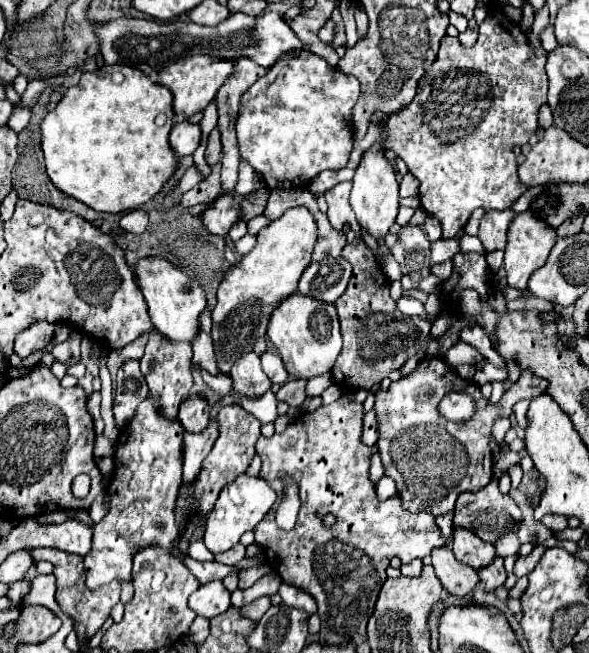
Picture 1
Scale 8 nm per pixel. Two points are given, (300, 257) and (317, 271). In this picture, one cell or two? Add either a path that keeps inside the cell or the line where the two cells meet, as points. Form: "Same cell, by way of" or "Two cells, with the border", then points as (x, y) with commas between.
Two cells, with the border (298, 291), (300, 278), (302, 277), (304, 270), (308, 268), (308, 266), (310, 266), (310, 264), (313, 261)

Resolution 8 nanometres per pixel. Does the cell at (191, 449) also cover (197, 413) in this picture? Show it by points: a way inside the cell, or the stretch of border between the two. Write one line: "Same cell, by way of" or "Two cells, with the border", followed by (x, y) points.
Two cells, with the border (185, 432), (203, 432), (203, 429), (206, 429), (208, 427), (208, 424), (211, 422)

